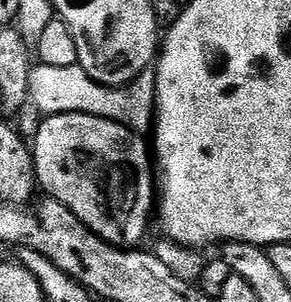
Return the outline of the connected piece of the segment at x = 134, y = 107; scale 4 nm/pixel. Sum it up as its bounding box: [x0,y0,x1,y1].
[30,63,156,137]

